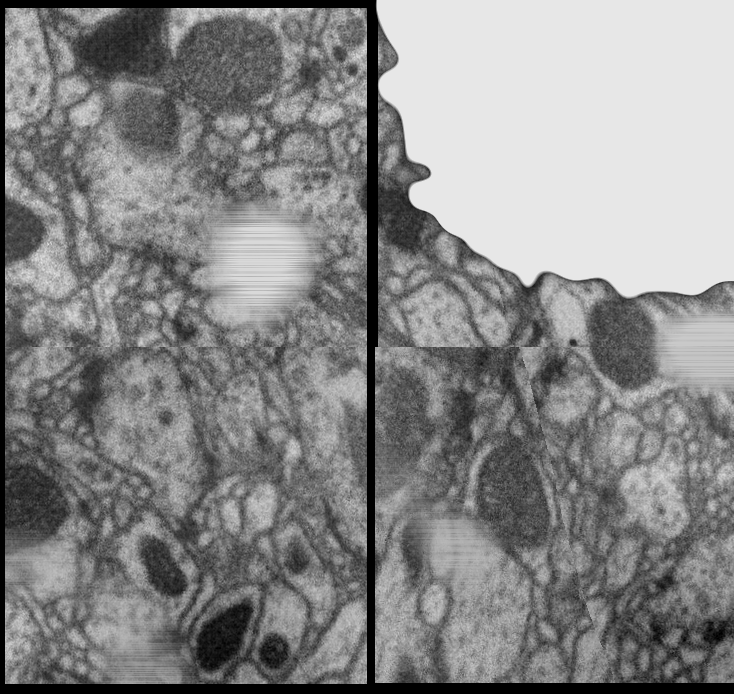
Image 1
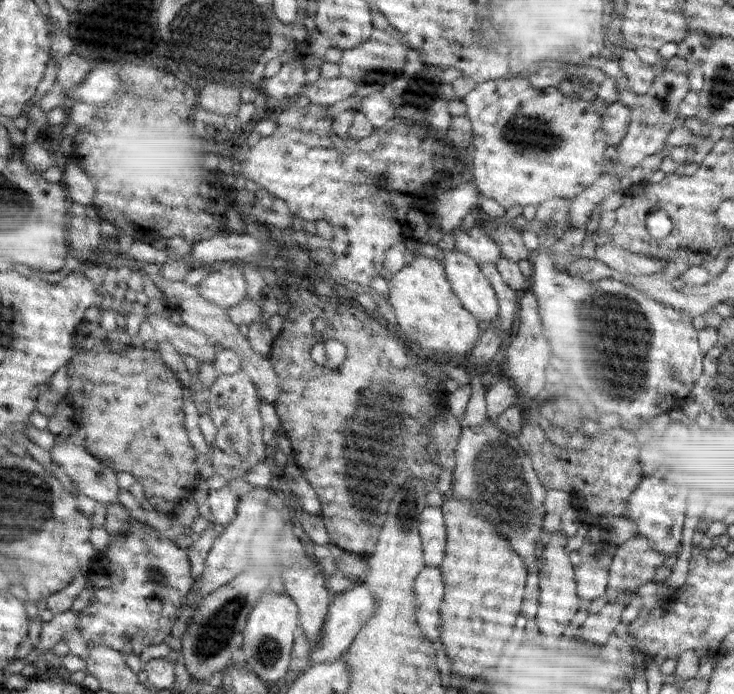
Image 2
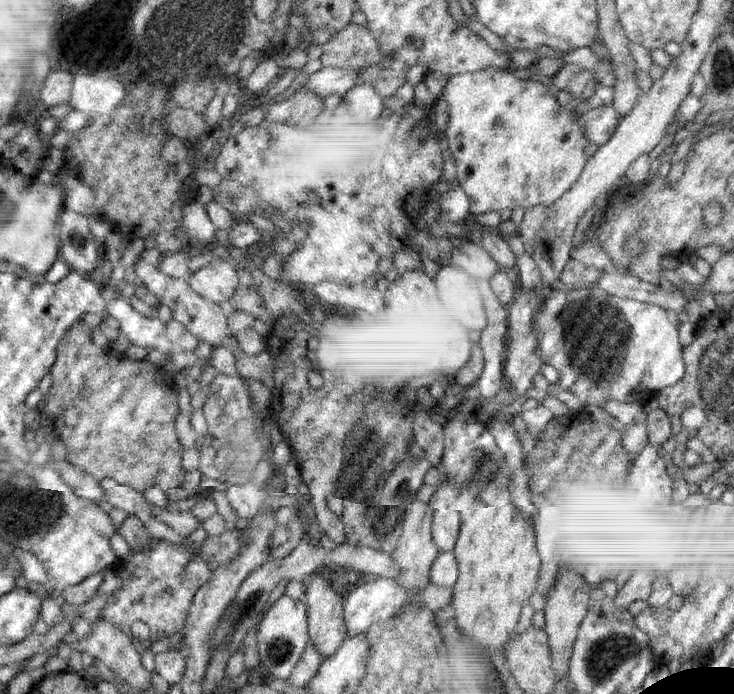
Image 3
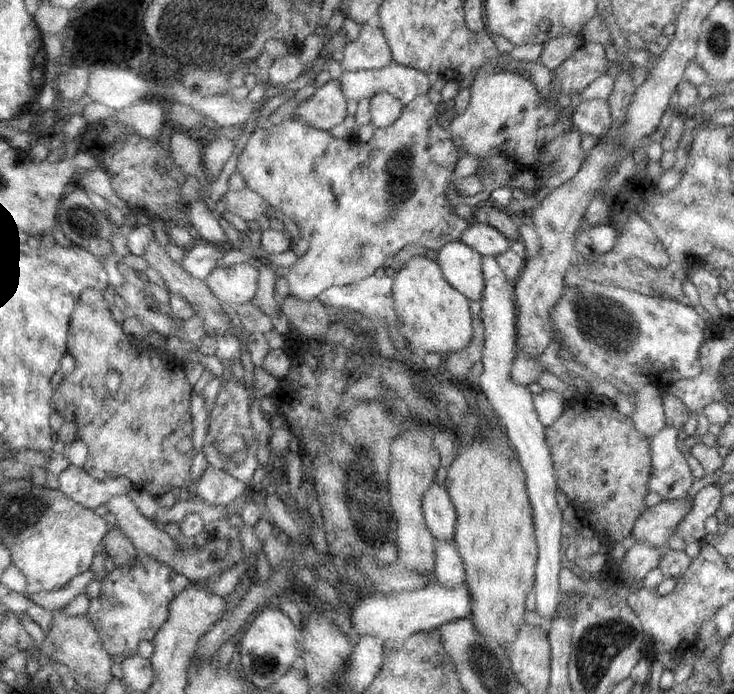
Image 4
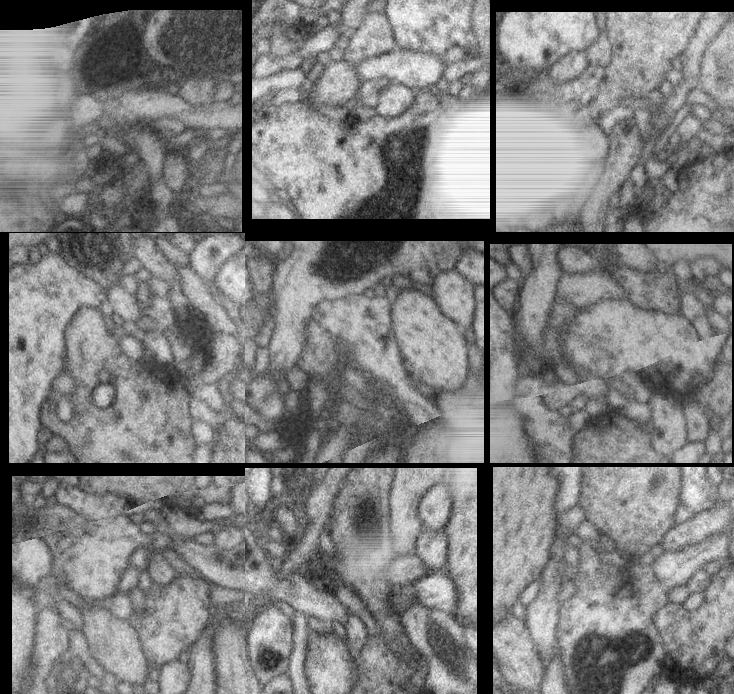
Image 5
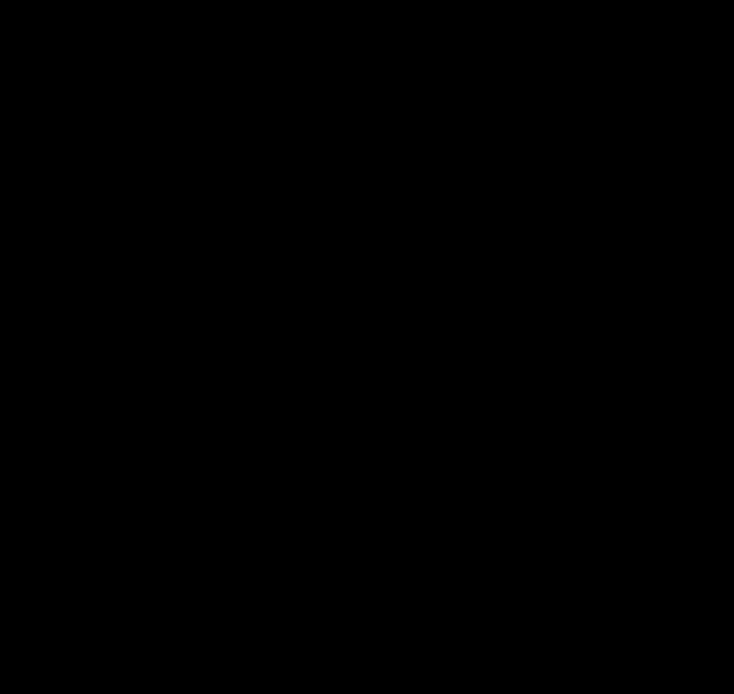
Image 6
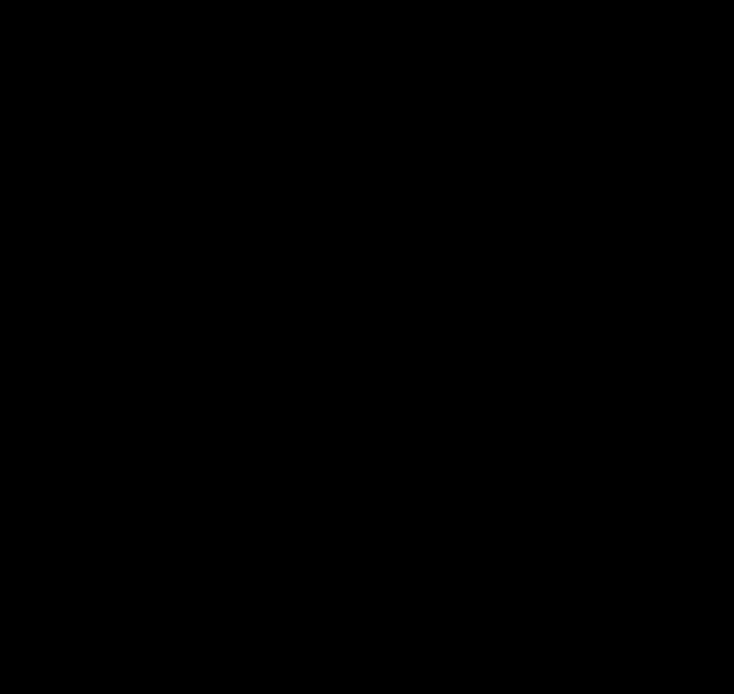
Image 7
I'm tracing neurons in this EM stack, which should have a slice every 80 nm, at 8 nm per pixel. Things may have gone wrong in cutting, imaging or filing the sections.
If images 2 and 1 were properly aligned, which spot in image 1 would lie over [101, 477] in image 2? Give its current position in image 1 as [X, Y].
[110, 480]

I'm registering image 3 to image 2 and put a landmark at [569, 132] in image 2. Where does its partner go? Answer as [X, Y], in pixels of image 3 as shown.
[555, 130]

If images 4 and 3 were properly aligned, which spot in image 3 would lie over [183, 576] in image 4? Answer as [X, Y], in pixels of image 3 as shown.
[206, 570]

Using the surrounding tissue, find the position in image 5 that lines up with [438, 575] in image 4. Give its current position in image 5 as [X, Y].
[418, 571]

